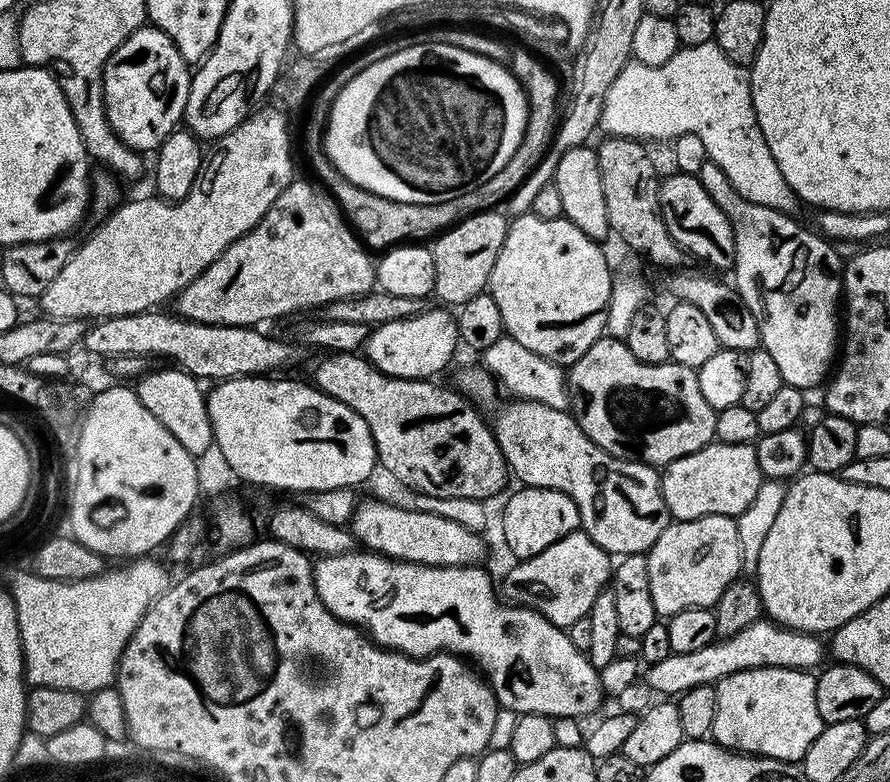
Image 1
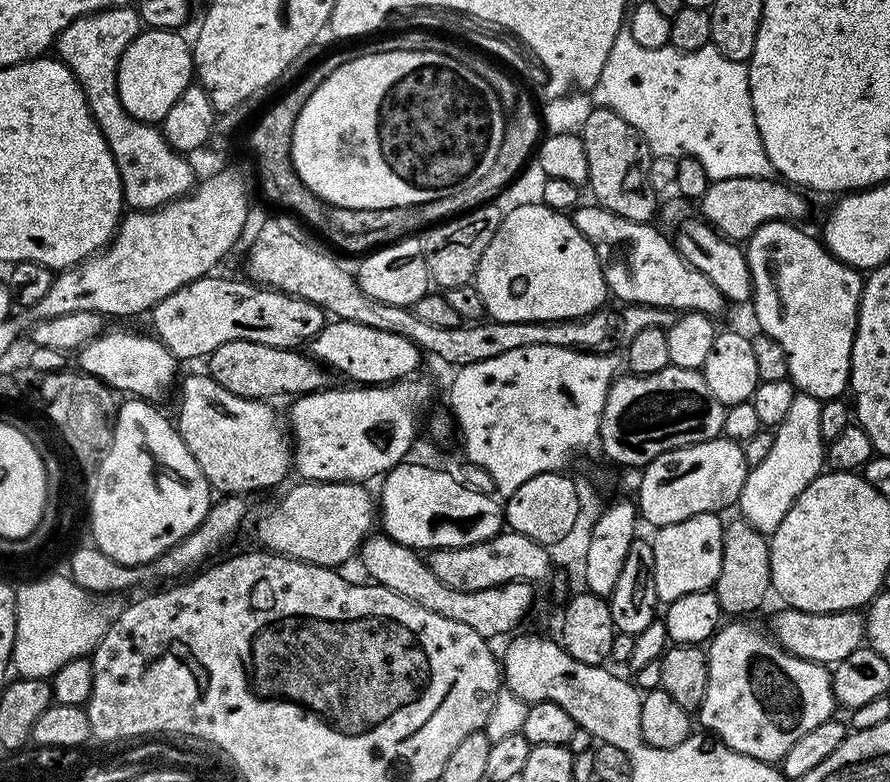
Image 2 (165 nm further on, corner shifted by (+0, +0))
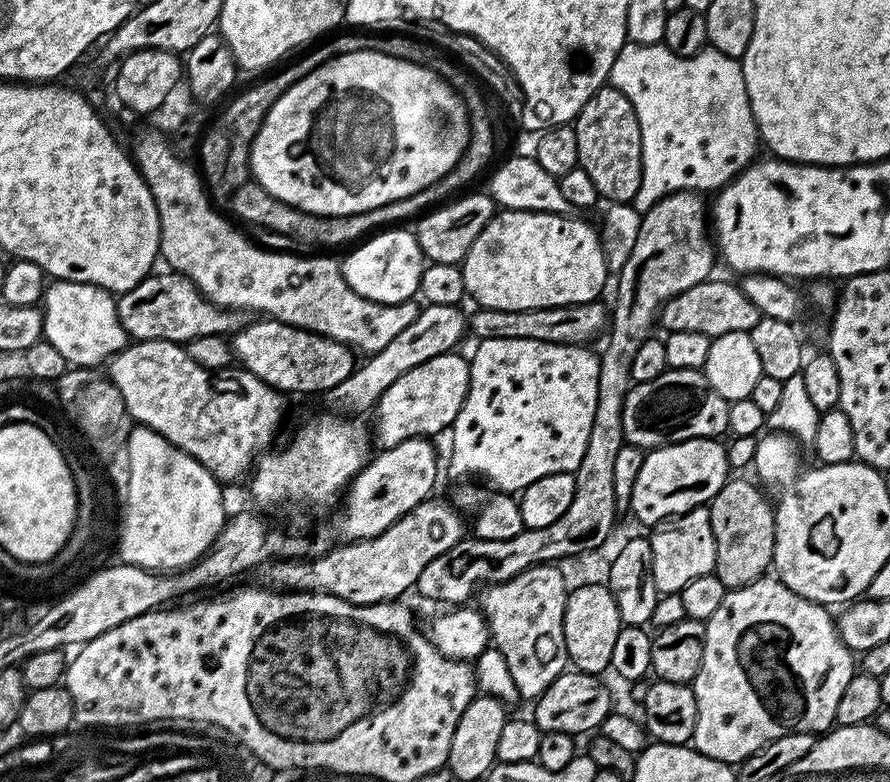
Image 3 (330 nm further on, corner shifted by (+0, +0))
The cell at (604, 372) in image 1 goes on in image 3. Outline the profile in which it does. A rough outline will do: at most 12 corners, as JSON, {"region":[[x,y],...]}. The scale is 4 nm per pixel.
{"region":[[703,371],[633,384],[624,438],[645,450],[728,432]]}

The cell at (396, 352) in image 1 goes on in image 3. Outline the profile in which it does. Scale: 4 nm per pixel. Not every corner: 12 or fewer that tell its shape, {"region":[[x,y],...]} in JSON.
{"region":[[271,318],[231,337],[239,367],[281,394],[331,393],[349,345]]}

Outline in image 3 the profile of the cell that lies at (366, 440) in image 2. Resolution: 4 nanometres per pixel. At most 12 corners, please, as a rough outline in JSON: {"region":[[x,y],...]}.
{"region":[[453,350],[374,405],[381,449],[447,433],[470,386]]}

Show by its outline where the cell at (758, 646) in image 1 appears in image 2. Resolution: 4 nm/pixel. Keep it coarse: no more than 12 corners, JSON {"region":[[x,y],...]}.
{"region":[[781,607],[771,635],[790,654],[834,666],[865,647],[863,611]]}

